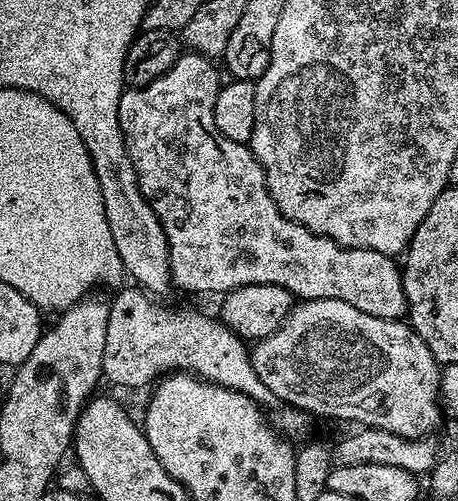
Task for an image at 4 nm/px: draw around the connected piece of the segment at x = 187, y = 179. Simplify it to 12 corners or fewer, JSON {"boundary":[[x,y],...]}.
{"boundary":[[190,51],[124,88],[187,293],[276,285],[407,316],[400,266],[290,221]]}

